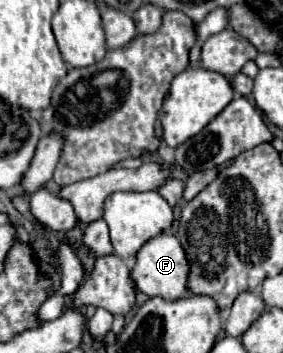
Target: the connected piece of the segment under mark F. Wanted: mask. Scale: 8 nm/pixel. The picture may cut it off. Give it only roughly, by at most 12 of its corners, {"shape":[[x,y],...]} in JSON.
{"shape":[[172,234],[148,240],[130,278],[146,296],[186,294],[188,262]]}

